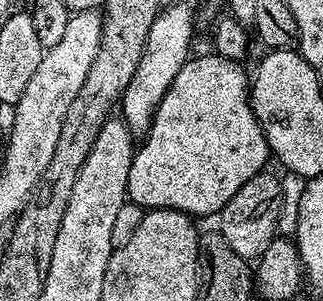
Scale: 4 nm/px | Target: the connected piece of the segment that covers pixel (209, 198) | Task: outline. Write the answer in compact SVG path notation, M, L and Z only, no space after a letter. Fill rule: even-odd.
M193 56L178 71L170 91L162 99L158 111L152 120L150 131L139 142L132 154L130 179L128 180L128 201L149 209L177 209L193 218L219 215L242 191L242 183L254 179L254 175L265 172L267 161L270 161L270 150L266 135L262 131L256 112L252 110L250 100L250 77L244 74L245 66L238 61L225 57Z

